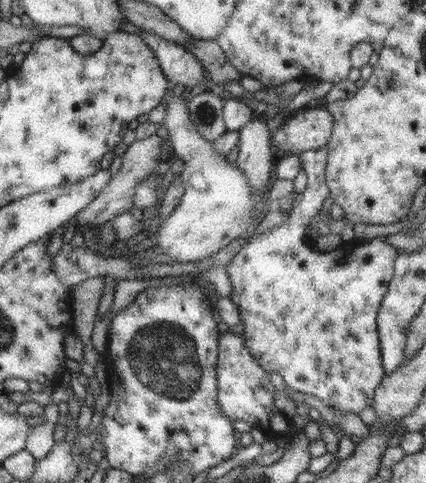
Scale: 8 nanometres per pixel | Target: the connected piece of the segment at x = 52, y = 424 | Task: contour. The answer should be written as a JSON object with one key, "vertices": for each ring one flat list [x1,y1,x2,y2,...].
{"vertices":[[51,402,44,408,45,419,43,419,43,423,32,426,32,433,26,438,25,450,36,461,45,458,55,447,53,432,58,424,59,415,59,405]]}

